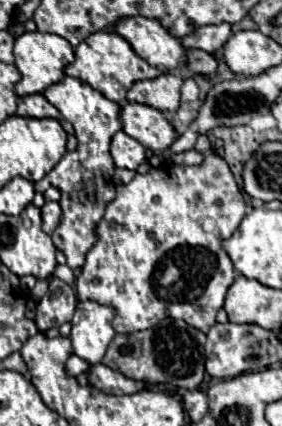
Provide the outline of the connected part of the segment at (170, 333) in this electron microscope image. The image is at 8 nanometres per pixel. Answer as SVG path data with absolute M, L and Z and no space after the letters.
M163 320L155 328L117 334L109 344L109 350L101 364L121 372L131 380L143 380L149 384L171 384L177 388L195 390L205 376L205 334L183 320Z

